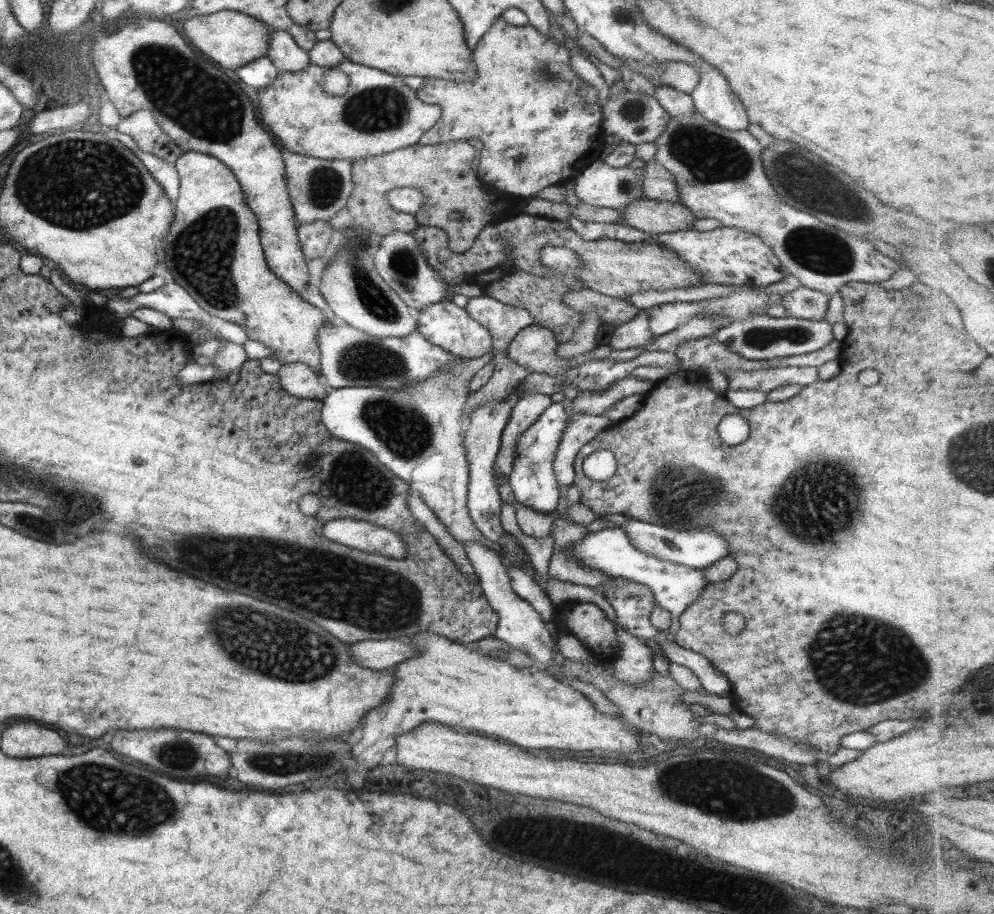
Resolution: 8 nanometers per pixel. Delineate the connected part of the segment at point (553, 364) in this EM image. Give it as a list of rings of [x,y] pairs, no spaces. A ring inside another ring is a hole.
[[[531,324],[519,330],[507,346],[507,356],[531,373],[546,374],[554,378],[564,378],[567,359],[555,354],[556,341],[553,334],[541,326]]]

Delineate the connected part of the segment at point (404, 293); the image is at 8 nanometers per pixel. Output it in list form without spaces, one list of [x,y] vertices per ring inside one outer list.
[[[393,231],[381,238],[378,250],[372,256],[373,266],[379,277],[397,294],[409,309],[415,312],[423,306],[440,301],[450,301],[458,308],[467,305],[468,298],[449,292],[454,284],[445,284],[435,271],[429,270],[423,251],[420,250],[411,233]]]

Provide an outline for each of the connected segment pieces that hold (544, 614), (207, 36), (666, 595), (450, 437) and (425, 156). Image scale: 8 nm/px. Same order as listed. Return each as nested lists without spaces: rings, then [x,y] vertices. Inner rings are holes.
[[[510,566],[504,567],[508,572],[510,587],[513,592],[521,600],[527,601],[536,610],[536,613],[540,615],[544,624],[549,627],[549,620],[551,620],[553,613],[552,603],[548,596],[534,583],[531,575],[527,574],[527,572],[510,568]]]
[[[221,10],[195,18],[191,18],[193,14],[188,16],[189,20],[183,24],[183,34],[189,38],[192,46],[205,56],[211,56],[211,60],[215,60],[223,68],[235,70],[268,54],[270,34],[265,24],[256,18],[233,10]]]
[[[620,526],[587,533],[582,539],[581,542],[570,547],[572,558],[587,568],[598,570],[615,579],[627,579],[648,586],[654,594],[654,602],[657,602],[659,608],[670,614],[668,636],[674,636],[680,627],[678,616],[699,596],[701,591],[706,590],[707,582],[702,575],[702,569],[687,568],[635,550],[631,547],[625,531]]]
[[[490,352],[480,356],[479,358],[465,359],[460,363],[457,363],[454,367],[450,369],[439,369],[435,371],[430,377],[419,381],[418,383],[413,383],[412,385],[407,385],[402,389],[389,390],[384,388],[370,387],[370,386],[346,386],[345,388],[332,389],[328,392],[328,395],[322,401],[320,419],[321,422],[326,426],[328,433],[331,433],[331,436],[343,440],[345,442],[350,442],[368,450],[371,454],[375,455],[375,458],[379,461],[379,464],[382,464],[387,470],[390,470],[397,478],[400,478],[409,488],[413,489],[420,499],[429,507],[429,510],[439,519],[439,522],[446,528],[446,531],[451,535],[453,540],[457,543],[463,545],[465,543],[479,542],[483,546],[493,550],[497,557],[502,558],[503,552],[499,548],[499,544],[487,540],[473,524],[473,521],[468,515],[468,510],[466,507],[466,490],[468,487],[468,460],[465,456],[465,449],[462,447],[462,433],[464,431],[463,418],[463,406],[467,397],[470,396],[470,391],[467,388],[469,380],[471,377],[485,366],[485,364],[490,362]]]
[[[451,139],[434,145],[417,143],[387,154],[355,160],[351,163],[351,194],[344,208],[328,223],[337,231],[349,227],[364,229],[365,226],[371,230],[371,212],[375,212],[375,222],[383,226],[384,194],[391,189],[414,188],[424,198],[419,210],[412,214],[418,226],[440,228],[446,234],[448,249],[455,254],[469,250],[483,227],[521,214],[525,203],[520,197],[503,194],[482,183],[473,171],[476,156],[477,152],[466,140]]]

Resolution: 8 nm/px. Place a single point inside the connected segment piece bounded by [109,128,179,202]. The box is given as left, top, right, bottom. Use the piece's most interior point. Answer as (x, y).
(164, 174)

